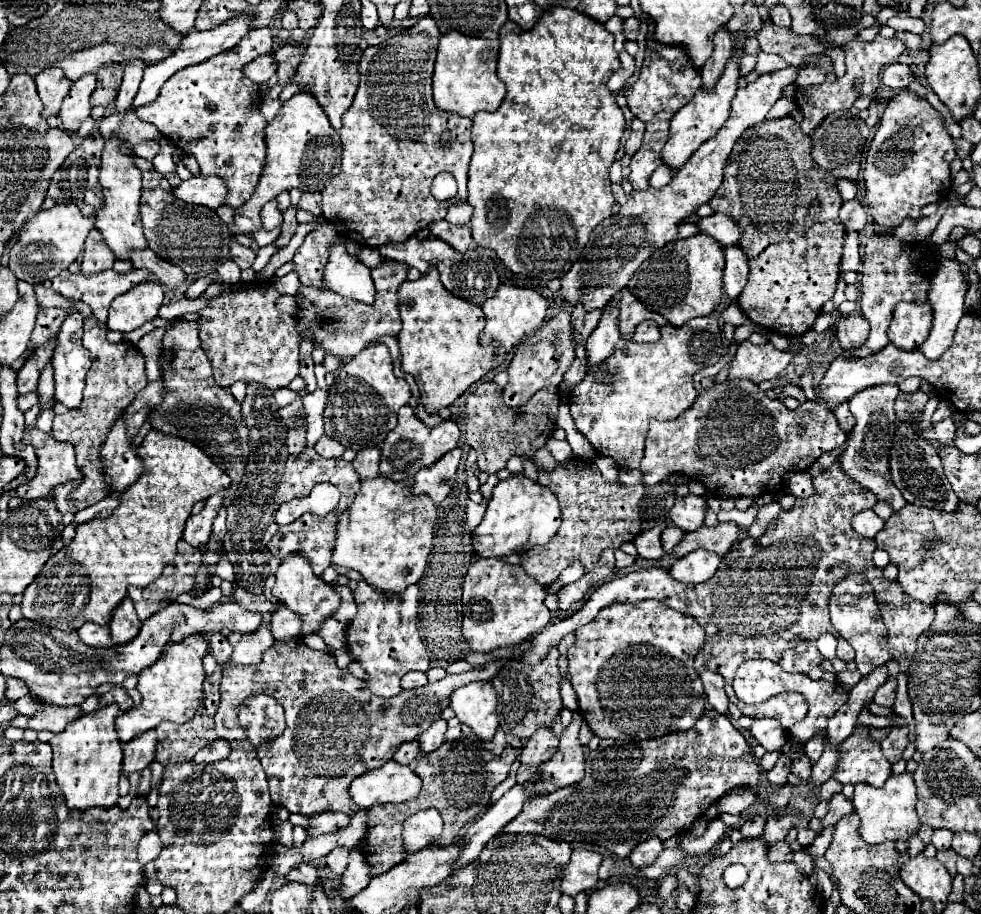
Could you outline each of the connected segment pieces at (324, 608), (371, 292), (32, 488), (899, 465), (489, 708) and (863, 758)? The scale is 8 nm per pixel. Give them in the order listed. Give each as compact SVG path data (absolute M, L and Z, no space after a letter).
M292 553L288 555L280 567L278 567L278 573L276 573L276 585L272 589L272 595L284 603L290 611L294 611L296 615L302 617L302 627L300 627L300 635L306 637L306 635L312 635L320 629L320 625L332 617L340 605L340 595L334 591L332 585L326 585L320 577L316 577L312 573L312 567L308 563L308 559L304 559L302 555L298 553Z
M344 239L330 247L330 257L324 271L324 285L342 297L368 305L372 305L376 297L370 269L346 253Z
M30 429L24 435L28 437L28 445L34 445L36 449L38 471L32 481L16 489L16 495L20 499L42 499L62 483L80 483L80 469L76 467L74 447L70 443L58 443L52 435L46 435L38 429Z
M900 423L900 427L894 433L892 451L890 451L890 471L892 471L892 481L902 491L908 503L932 507L938 511L956 511L960 499L956 497L948 479L942 473L942 463L934 445L918 437L910 423Z
M486 681L468 683L452 693L452 703L456 717L468 725L482 741L492 741L498 719L496 719L496 691Z
M856 723L854 733L840 745L838 765L834 779L840 783L868 783L872 787L882 787L892 775L892 765L884 759L880 741L870 737L870 725Z

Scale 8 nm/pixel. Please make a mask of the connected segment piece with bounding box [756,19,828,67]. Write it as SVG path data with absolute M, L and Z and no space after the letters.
M770 19L764 21L764 25L756 33L756 37L758 37L760 47L762 47L764 53L780 55L780 57L784 57L794 67L804 65L804 59L808 55L820 55L828 47L828 45L822 45L820 41L816 41L810 35L800 37L800 35L792 33L790 29L778 27Z

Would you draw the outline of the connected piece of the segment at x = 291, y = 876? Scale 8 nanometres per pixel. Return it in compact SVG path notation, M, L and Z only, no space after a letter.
M300 863L286 875L286 881L288 883L298 881L298 883L304 883L304 885L314 885L318 881L318 869L308 865L308 863Z

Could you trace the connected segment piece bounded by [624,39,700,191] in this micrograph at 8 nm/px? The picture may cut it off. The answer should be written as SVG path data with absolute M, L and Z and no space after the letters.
M654 39L648 41L640 77L632 87L624 89L624 97L628 101L630 111L634 113L634 117L646 123L646 141L642 143L642 149L632 155L632 163L630 163L630 171L632 171L630 183L634 189L642 191L648 187L650 175L654 173L656 167L662 165L660 151L668 139L668 127L674 113L682 105L686 105L698 89L700 89L700 73L696 69L692 71L692 67L688 65L688 57L684 55L684 49L660 45Z

